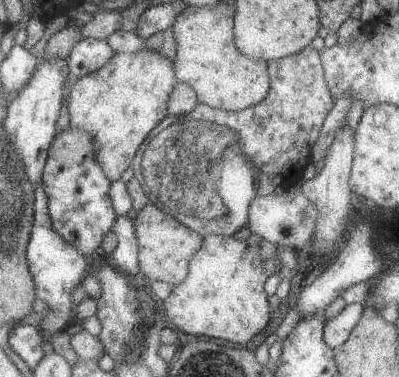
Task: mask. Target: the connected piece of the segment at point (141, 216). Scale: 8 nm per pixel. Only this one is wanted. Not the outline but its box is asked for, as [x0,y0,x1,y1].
[135,202,204,286]

